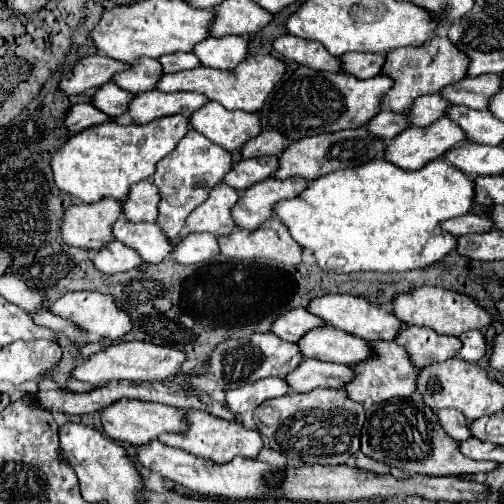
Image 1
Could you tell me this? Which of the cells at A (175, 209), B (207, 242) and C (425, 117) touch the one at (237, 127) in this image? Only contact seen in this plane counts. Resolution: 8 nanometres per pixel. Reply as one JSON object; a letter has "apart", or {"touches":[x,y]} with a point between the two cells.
{"A":{"touches":[210,140]},"B":"apart","C":"apart"}

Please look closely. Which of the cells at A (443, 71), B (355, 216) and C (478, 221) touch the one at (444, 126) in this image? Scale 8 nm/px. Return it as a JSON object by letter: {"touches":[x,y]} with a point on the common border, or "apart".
{"A":"apart","B":{"touches":[409,169]},"C":"apart"}

